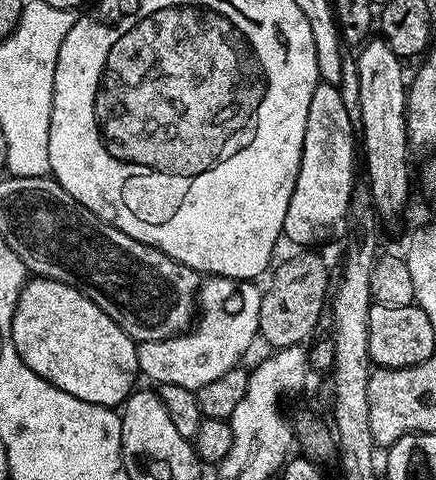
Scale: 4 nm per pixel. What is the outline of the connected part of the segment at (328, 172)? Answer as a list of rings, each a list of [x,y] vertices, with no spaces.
[[[323,83],[316,85],[314,95],[310,95],[310,112],[306,114],[306,135],[298,179],[284,220],[283,236],[289,237],[296,247],[320,247],[316,245],[339,242],[347,234],[350,199],[358,184],[357,147],[354,126],[346,112],[346,103],[342,103],[339,88]]]

